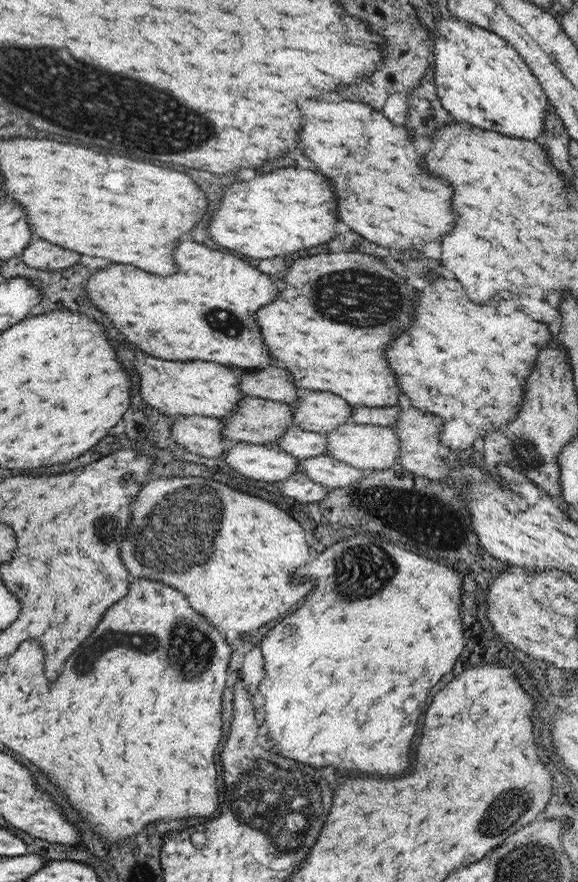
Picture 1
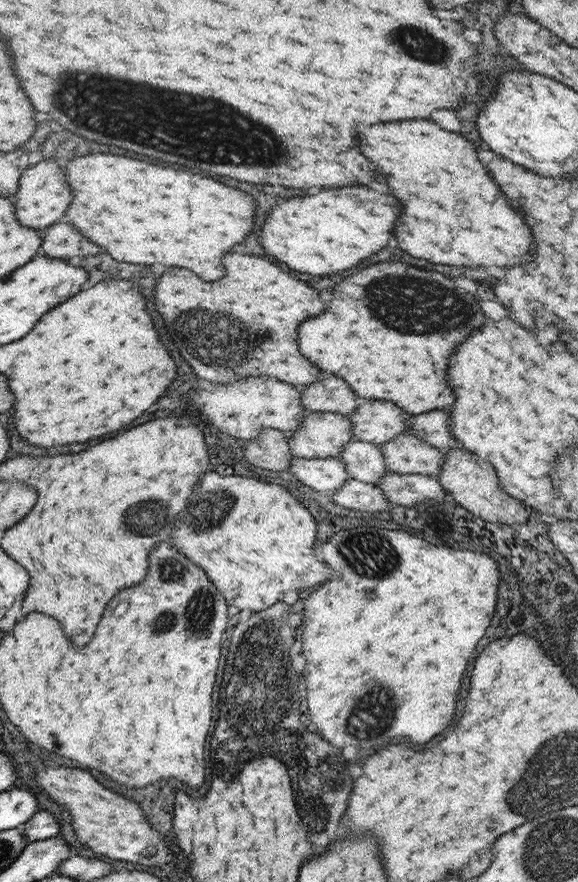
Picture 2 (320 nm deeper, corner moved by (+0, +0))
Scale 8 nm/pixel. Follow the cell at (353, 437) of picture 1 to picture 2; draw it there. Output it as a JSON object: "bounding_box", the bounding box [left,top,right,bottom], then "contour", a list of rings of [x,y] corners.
{"bounding_box":[379,432,444,476],"contour":[[[408,432],[379,446],[390,472],[439,476],[444,453]]]}

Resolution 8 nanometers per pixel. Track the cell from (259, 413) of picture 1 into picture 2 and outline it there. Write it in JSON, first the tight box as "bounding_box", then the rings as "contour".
{"bounding_box":[288,411,354,458],"contour":[[[310,411],[300,427],[289,432],[288,446],[294,458],[336,458],[354,437],[346,415]]]}

